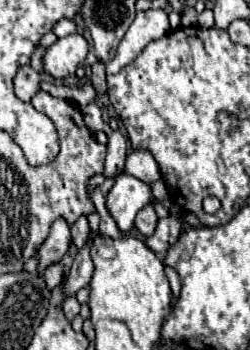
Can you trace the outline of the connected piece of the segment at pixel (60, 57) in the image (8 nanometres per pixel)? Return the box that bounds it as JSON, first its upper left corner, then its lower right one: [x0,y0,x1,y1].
[43,33,89,79]

